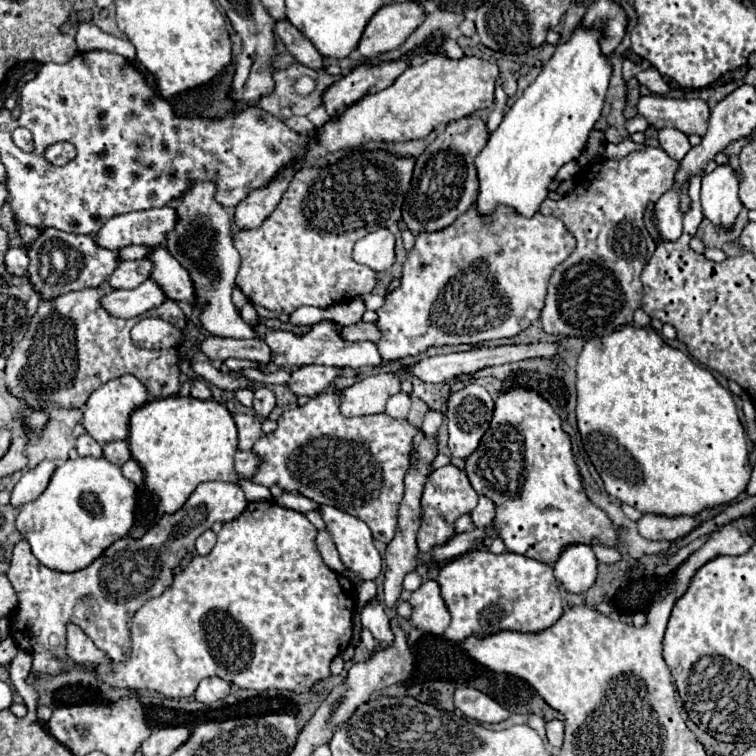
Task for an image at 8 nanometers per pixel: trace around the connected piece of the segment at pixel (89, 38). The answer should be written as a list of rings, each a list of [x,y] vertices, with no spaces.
[[[78,24],[76,32],[76,42],[80,52],[90,52],[90,50],[108,50],[114,54],[124,56],[126,60],[134,62],[136,60],[136,48],[132,48],[132,42],[126,38],[116,38],[112,34],[102,32],[94,24]]]

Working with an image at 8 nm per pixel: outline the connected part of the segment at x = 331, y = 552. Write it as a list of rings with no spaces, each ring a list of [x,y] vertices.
[[[324,528],[324,530],[318,532],[316,544],[318,544],[318,552],[322,554],[324,562],[326,562],[334,572],[342,574],[346,568],[344,568],[344,564],[342,564],[342,560],[340,560],[340,554],[338,554],[338,550],[336,550],[336,544],[334,544],[328,528]]]

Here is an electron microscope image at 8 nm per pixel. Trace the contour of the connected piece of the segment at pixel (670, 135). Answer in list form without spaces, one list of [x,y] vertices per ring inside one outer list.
[[[664,128],[658,132],[658,138],[660,138],[660,146],[662,150],[674,158],[674,160],[682,160],[688,152],[690,152],[690,142],[688,142],[688,136],[682,134],[680,130],[674,130],[674,128]]]

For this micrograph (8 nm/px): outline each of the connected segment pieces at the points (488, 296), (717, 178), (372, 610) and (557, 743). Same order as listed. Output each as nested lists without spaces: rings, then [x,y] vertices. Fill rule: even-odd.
[[[472,206],[448,228],[420,232],[404,262],[400,286],[386,294],[384,306],[376,310],[376,326],[382,334],[376,342],[378,352],[384,360],[400,360],[436,346],[478,346],[480,342],[518,336],[538,322],[552,270],[564,262],[574,248],[576,238],[564,228],[564,222],[558,216],[536,212],[532,218],[526,218],[510,206],[496,206],[490,214],[480,214],[476,212],[476,206]]]
[[[730,164],[718,166],[714,172],[704,174],[702,178],[702,214],[718,230],[728,230],[734,226],[742,202],[738,200],[738,182]]]
[[[374,600],[374,602],[364,606],[360,616],[362,616],[364,628],[368,628],[372,632],[372,636],[376,638],[380,648],[390,648],[392,640],[394,640],[394,634],[390,630],[390,618],[386,616],[384,608]]]
[[[552,720],[546,724],[546,736],[550,746],[560,748],[562,746],[562,738],[564,738],[564,724],[560,720]]]

